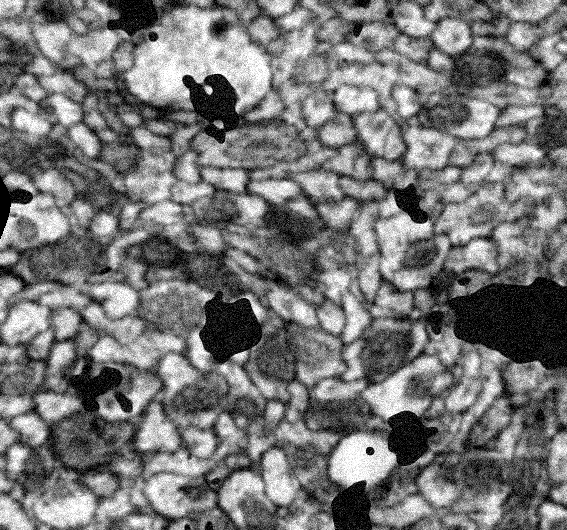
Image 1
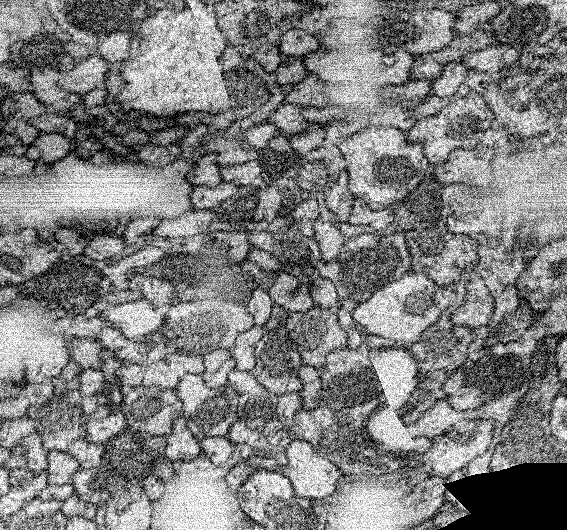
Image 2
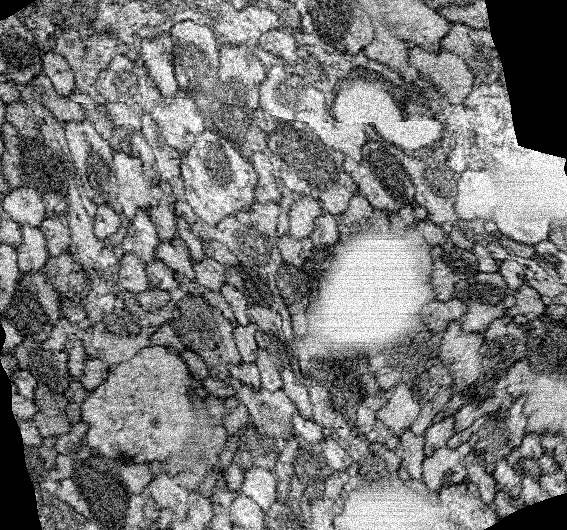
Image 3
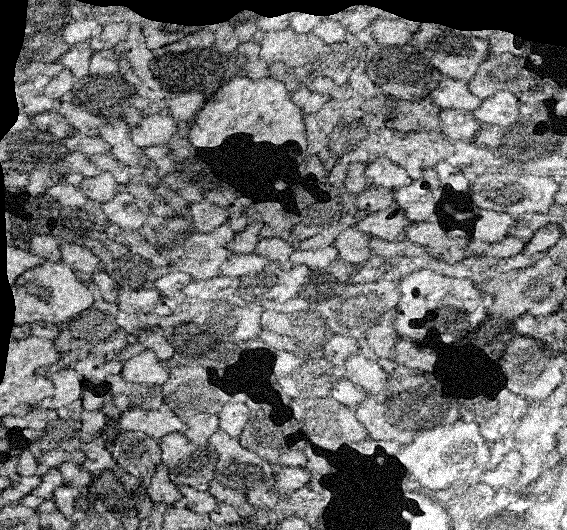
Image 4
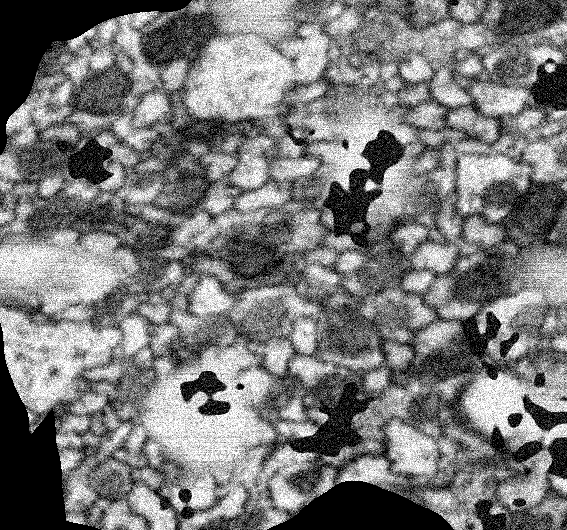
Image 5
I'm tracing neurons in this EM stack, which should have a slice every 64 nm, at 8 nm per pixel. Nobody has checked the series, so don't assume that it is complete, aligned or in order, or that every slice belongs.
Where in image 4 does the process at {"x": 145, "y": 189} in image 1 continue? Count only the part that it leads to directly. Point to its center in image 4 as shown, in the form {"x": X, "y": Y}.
{"x": 202, "y": 256}

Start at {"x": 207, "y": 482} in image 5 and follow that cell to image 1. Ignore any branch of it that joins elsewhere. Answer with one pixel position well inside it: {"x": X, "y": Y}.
{"x": 66, "y": 507}

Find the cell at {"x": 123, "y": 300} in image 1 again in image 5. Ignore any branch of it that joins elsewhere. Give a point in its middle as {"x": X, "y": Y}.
{"x": 209, "y": 298}

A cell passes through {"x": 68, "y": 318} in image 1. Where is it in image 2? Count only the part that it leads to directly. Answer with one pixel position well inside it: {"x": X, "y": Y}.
{"x": 87, "y": 352}

